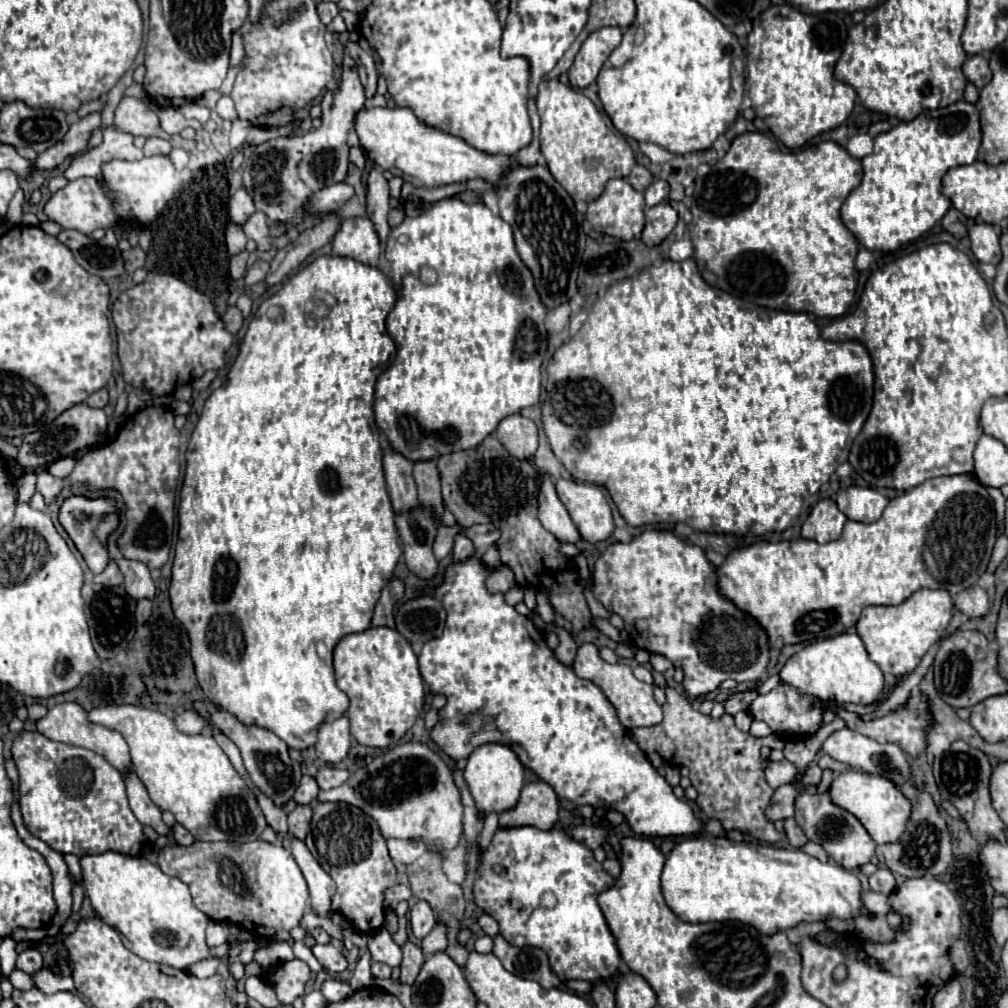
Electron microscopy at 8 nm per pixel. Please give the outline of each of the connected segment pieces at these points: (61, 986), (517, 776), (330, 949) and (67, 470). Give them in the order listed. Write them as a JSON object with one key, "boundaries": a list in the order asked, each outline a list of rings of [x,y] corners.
{"boundaries":[[[[39,970],[37,974],[33,974],[33,980],[35,980],[35,986],[45,994],[53,994],[59,990],[71,990],[71,992],[75,990],[73,980],[69,976],[63,978],[63,976],[49,972],[49,970]]],[[[481,744],[471,752],[465,766],[465,782],[481,812],[503,812],[513,808],[523,788],[523,764],[507,744]]],[[[315,944],[311,948],[311,952],[315,954],[315,958],[321,962],[321,966],[331,972],[331,974],[339,974],[347,968],[347,958],[341,954],[341,950],[333,944]]],[[[73,456],[60,458],[47,467],[47,472],[52,476],[65,478],[73,471],[77,461],[78,459]]]]}

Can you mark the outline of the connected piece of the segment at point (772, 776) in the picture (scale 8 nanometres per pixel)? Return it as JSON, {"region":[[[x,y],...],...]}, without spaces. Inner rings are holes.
{"region":[[[789,760],[769,762],[767,768],[765,768],[765,778],[767,778],[767,782],[769,782],[771,788],[779,788],[783,784],[789,784],[797,774],[799,774],[797,766],[791,764]]]}

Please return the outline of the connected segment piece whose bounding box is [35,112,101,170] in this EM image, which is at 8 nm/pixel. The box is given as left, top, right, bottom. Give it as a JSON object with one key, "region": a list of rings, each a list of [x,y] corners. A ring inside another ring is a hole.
{"region":[[[93,112],[93,114],[77,120],[75,124],[69,126],[69,132],[65,134],[65,138],[59,144],[55,144],[49,150],[39,154],[39,158],[35,160],[35,166],[39,170],[55,168],[63,160],[73,158],[77,154],[83,154],[87,150],[87,146],[89,146],[93,130],[99,128],[99,126],[101,126],[101,114],[99,112]]]}

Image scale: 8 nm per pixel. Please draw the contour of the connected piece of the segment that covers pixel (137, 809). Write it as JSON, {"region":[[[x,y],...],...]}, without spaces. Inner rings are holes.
{"region":[[[133,770],[125,772],[125,786],[127,786],[127,798],[129,798],[129,806],[133,810],[133,814],[137,816],[137,820],[141,824],[153,826],[159,834],[167,834],[169,828],[163,824],[161,820],[161,810],[151,802],[145,786],[141,784],[141,780],[137,778],[137,774]]]}

